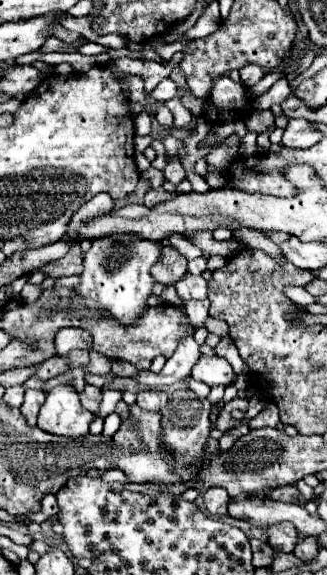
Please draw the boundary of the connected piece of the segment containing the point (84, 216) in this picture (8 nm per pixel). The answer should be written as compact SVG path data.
M106 193L94 195L86 205L82 205L82 207L74 213L74 217L70 219L70 225L68 225L68 233L78 233L80 225L86 225L90 219L94 219L94 217L98 217L98 215L110 213L112 207L114 207L114 201L110 199L110 195L106 195Z

